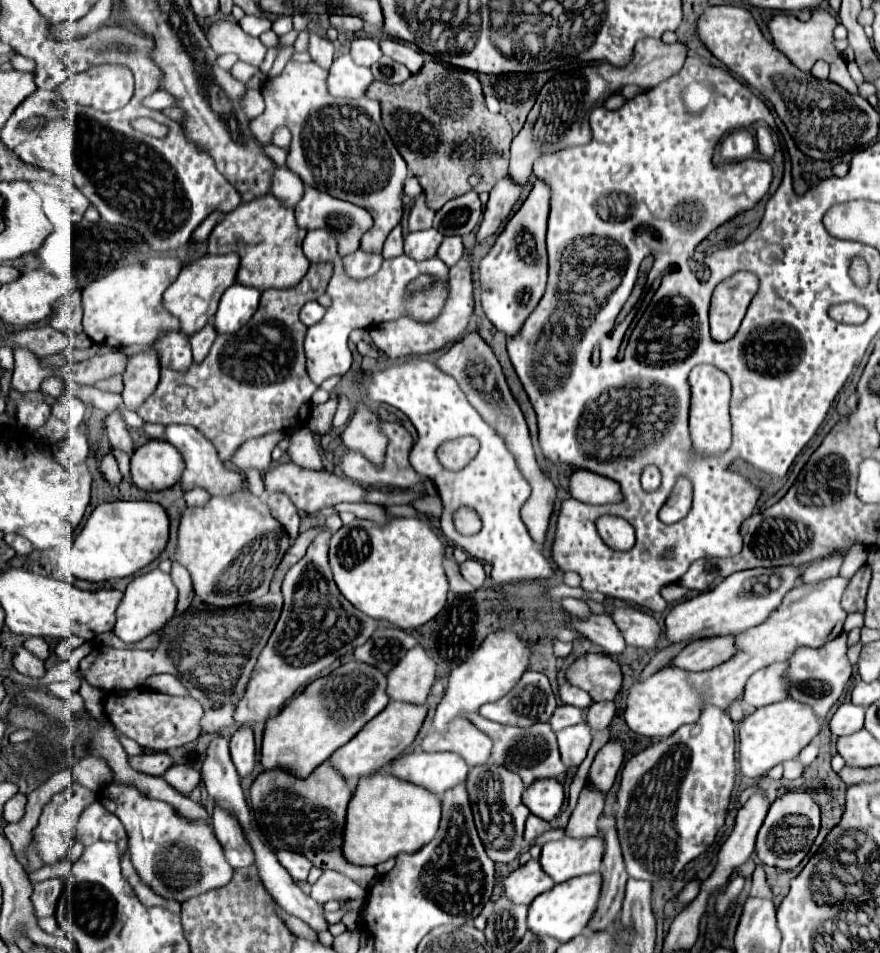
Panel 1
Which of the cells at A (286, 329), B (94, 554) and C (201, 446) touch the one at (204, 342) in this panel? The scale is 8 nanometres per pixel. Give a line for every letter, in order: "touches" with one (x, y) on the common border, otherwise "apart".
A: touches (208, 350)
B: apart
C: apart

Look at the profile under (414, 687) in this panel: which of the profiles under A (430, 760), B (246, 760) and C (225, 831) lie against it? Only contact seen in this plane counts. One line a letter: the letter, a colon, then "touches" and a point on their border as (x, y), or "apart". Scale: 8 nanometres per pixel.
A: apart
B: apart
C: apart

